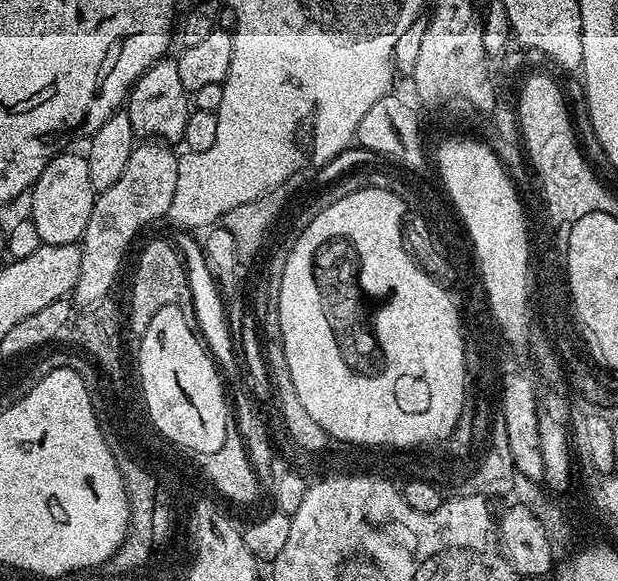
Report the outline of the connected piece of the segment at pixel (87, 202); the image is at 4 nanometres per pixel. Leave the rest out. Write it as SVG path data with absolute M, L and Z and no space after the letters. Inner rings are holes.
M55 153L44 168L44 172L40 172L40 176L35 180L29 195L31 200L29 221L36 224L36 232L40 232L42 244L44 246L75 245L81 239L84 228L88 228L88 216L92 216L96 197L85 153Z

